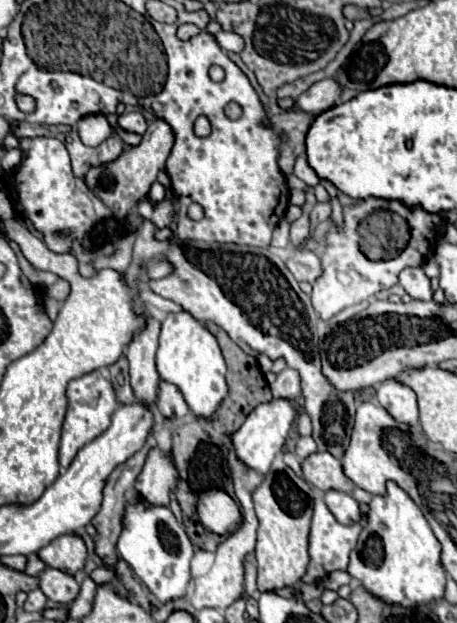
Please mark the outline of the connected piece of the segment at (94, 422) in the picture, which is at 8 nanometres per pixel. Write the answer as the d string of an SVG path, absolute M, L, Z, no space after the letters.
M100 370L88 372L88 374L72 380L68 384L66 396L68 396L68 412L66 412L66 420L62 426L62 440L60 440L60 466L62 468L68 468L74 460L74 456L78 454L78 450L82 446L86 446L88 442L92 442L96 436L100 436L110 426L112 412L118 406L114 386L110 380L106 380L100 374Z

